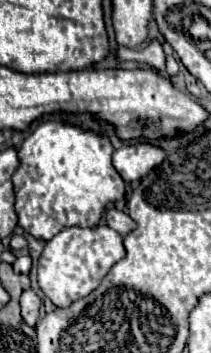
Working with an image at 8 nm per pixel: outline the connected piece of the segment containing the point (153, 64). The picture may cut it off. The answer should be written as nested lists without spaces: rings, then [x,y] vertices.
[[[154,40],[150,42],[146,48],[142,50],[134,50],[125,47],[114,52],[116,58],[121,62],[134,61],[138,63],[148,64],[150,68],[154,68],[160,74],[166,74],[166,56],[162,52],[162,46]]]

